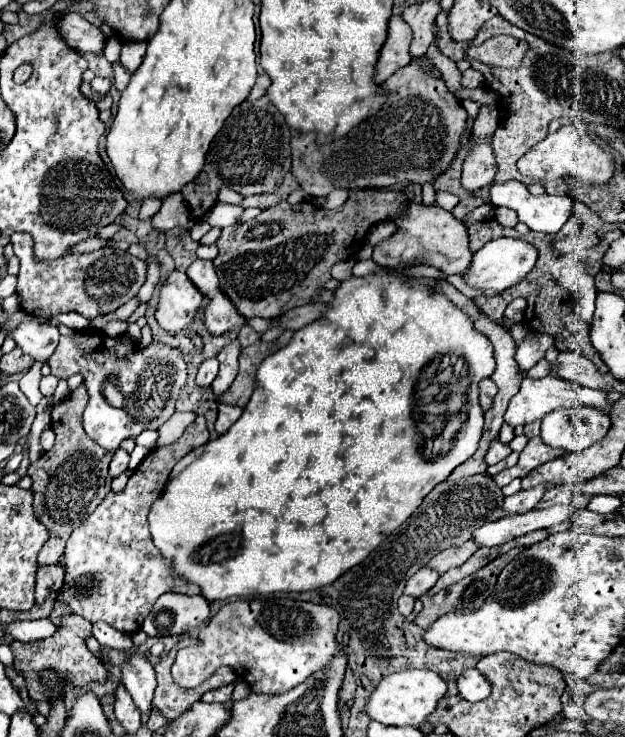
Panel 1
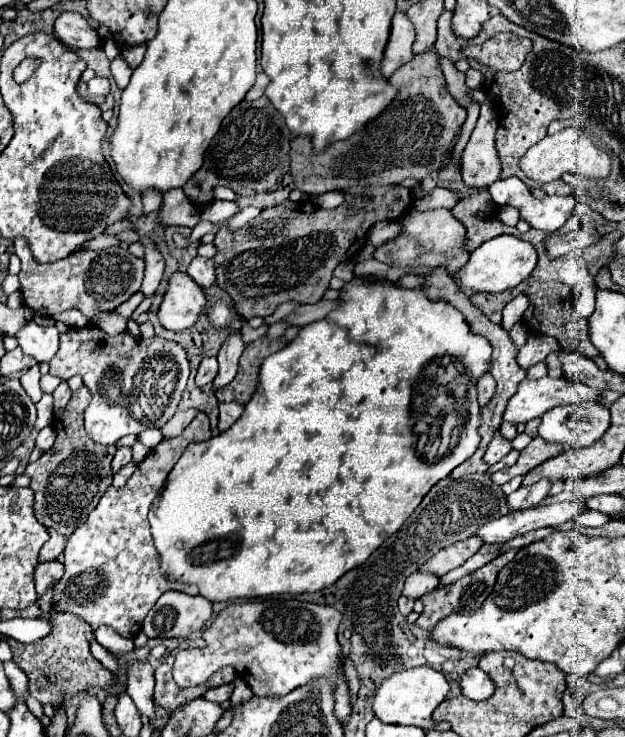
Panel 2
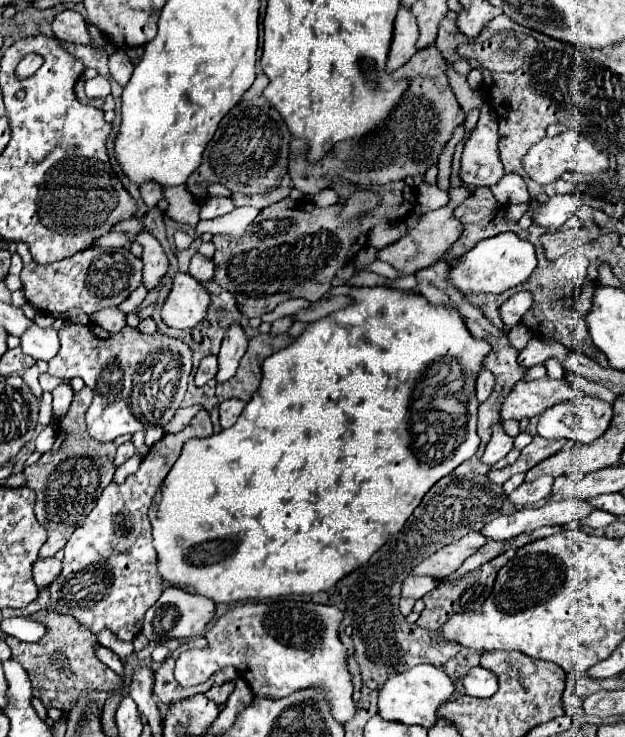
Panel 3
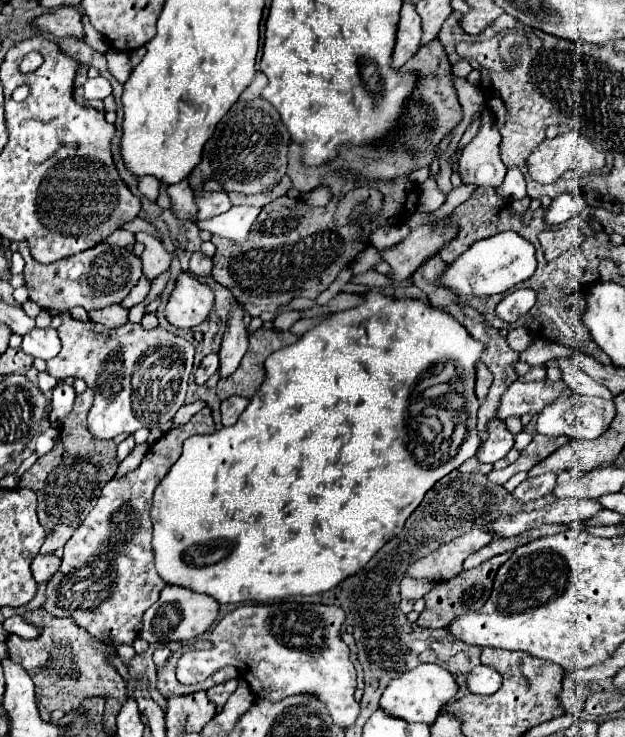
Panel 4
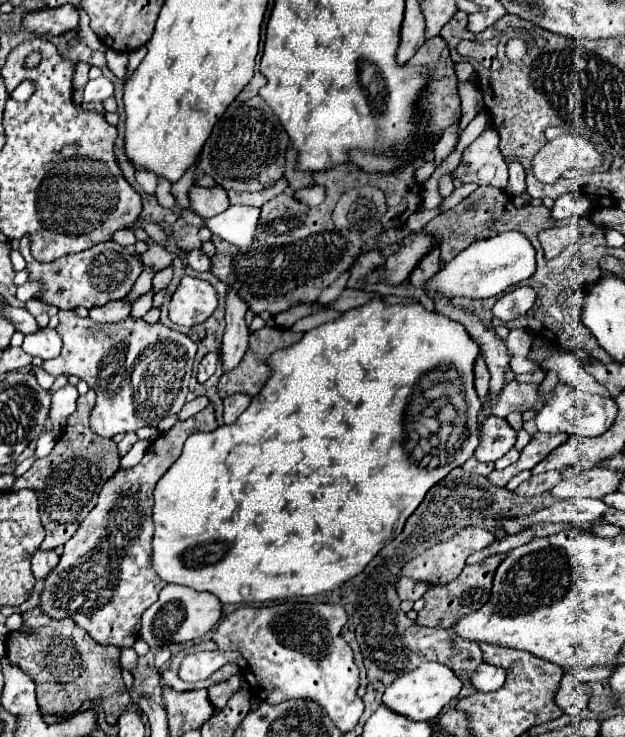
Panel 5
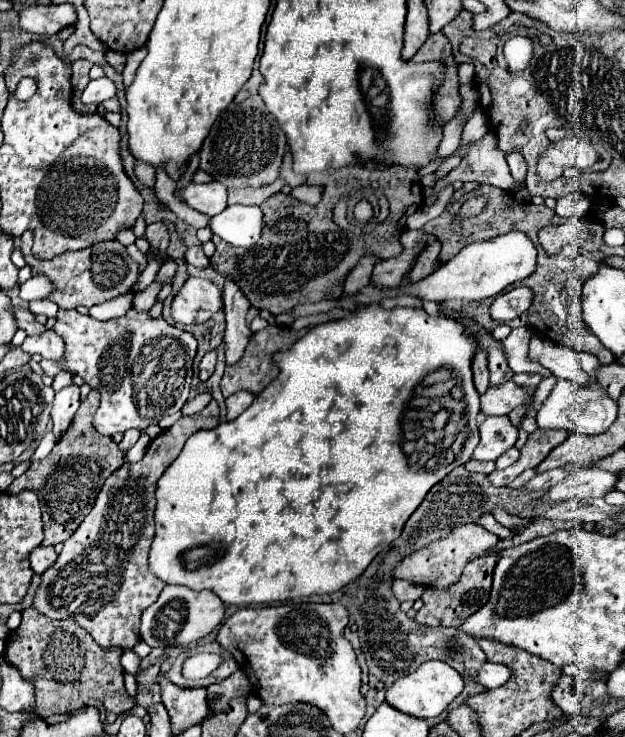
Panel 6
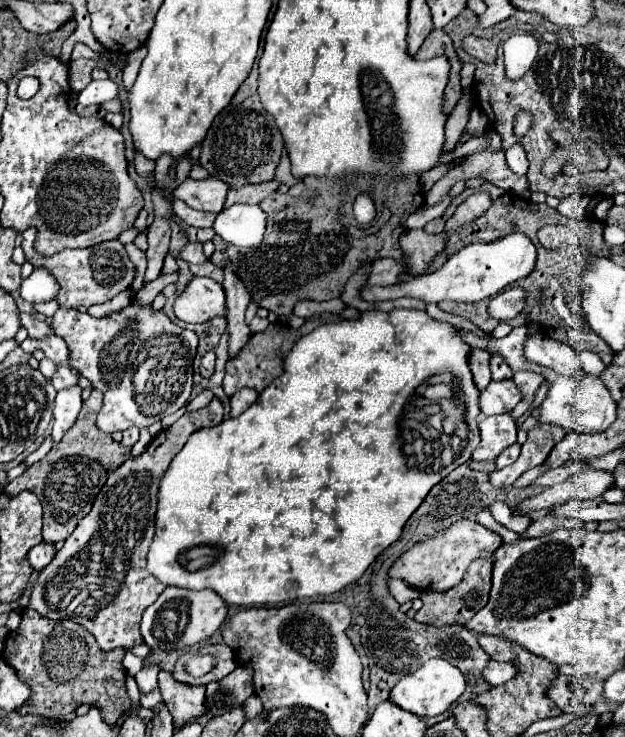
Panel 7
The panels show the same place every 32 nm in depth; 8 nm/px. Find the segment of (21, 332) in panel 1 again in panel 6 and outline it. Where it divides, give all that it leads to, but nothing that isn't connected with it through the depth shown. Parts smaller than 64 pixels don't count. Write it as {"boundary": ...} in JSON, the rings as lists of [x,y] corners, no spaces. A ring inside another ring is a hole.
{"boundary":[[[46,330],[40,336],[26,336],[22,350],[28,354],[40,354],[42,358],[60,358],[64,354],[64,342],[54,330]]]}

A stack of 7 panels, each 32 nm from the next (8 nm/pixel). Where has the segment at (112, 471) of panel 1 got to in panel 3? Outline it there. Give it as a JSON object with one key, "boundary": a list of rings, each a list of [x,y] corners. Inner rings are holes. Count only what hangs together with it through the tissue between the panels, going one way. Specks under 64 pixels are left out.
{"boundary":[[[128,442],[128,444],[120,444],[118,446],[118,452],[116,452],[116,458],[114,458],[114,466],[118,468],[120,464],[124,464],[128,458],[134,456],[134,444]]]}

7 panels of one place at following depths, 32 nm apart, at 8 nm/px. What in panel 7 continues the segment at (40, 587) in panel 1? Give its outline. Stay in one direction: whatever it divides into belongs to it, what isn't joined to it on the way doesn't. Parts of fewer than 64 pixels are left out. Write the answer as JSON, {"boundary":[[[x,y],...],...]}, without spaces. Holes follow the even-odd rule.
{"boundary":[[[40,542],[40,544],[36,544],[36,546],[30,550],[28,560],[30,560],[32,568],[34,568],[36,572],[40,572],[40,570],[44,570],[44,568],[48,566],[48,562],[52,562],[54,556],[56,556],[54,546],[52,546],[52,544],[44,544],[44,542]]]}

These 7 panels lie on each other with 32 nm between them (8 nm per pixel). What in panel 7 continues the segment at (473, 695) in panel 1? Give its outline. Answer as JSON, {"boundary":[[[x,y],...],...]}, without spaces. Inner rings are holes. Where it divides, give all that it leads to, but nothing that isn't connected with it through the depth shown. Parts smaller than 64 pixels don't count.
{"boundary":[[[488,662],[482,670],[482,680],[490,686],[500,686],[504,682],[508,682],[512,676],[516,676],[516,666],[512,666],[512,662]]]}

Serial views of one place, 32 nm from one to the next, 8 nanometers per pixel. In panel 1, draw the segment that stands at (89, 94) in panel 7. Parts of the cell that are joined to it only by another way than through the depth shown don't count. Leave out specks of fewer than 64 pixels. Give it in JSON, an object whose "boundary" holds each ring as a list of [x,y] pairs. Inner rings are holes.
{"boundary":[[[96,76],[96,78],[92,80],[92,90],[98,92],[98,94],[108,94],[110,86],[112,86],[110,76]]]}

